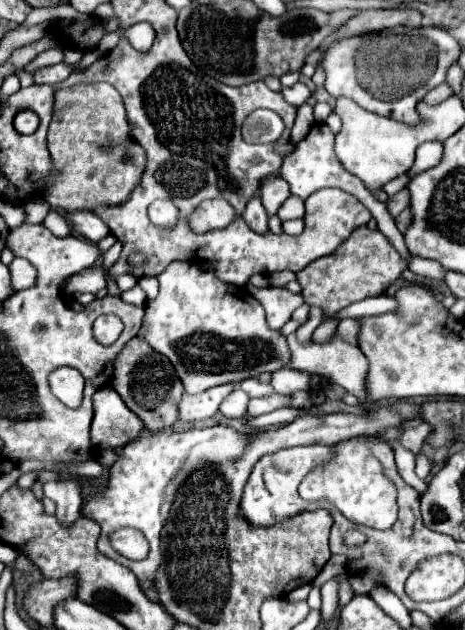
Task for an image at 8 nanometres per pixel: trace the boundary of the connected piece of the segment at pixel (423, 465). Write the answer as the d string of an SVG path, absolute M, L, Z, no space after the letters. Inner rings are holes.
M418 454L416 456L416 474L420 476L420 478L426 478L428 474L430 474L430 470L432 470L432 460L428 458L428 456L424 456L424 454Z

